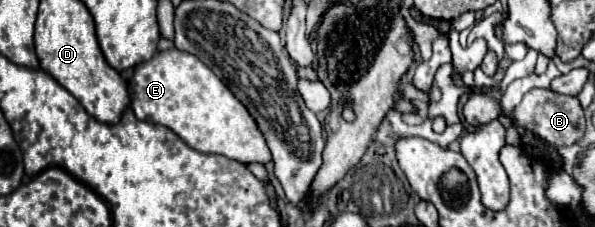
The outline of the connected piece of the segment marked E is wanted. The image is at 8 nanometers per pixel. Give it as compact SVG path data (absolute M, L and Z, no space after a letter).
M176 47L158 51L152 59L136 65L128 91L130 107L138 119L166 125L196 151L226 155L240 163L270 161L270 149L246 107L192 53L178 51Z

